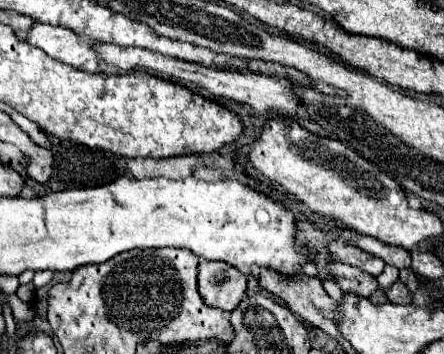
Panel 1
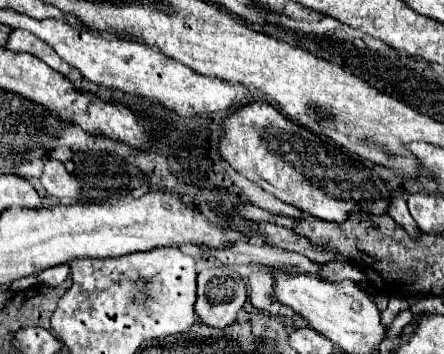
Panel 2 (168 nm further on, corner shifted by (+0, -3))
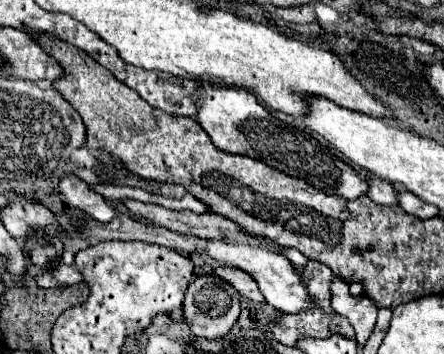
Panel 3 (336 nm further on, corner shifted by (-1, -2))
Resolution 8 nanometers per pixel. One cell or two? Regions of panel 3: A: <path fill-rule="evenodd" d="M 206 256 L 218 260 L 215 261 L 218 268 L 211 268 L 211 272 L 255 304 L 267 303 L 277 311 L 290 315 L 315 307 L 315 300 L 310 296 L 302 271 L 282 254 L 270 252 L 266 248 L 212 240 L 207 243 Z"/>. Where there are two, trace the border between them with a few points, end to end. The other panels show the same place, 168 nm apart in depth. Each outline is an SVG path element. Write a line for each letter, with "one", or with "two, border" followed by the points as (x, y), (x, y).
A: two, border (218, 264), (234, 265), (245, 271), (257, 284), (265, 302)

